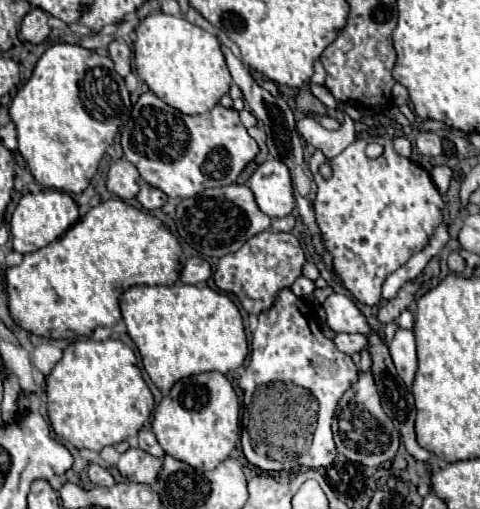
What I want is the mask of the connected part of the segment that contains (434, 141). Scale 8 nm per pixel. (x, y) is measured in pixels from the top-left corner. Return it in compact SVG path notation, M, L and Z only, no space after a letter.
M434 131L418 133L416 135L416 147L418 147L418 153L422 153L426 157L438 157L442 153L440 137Z

